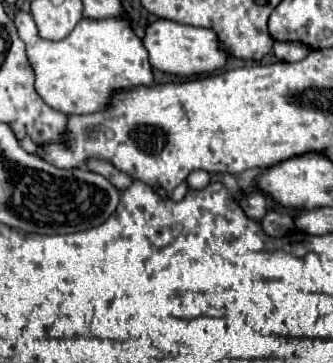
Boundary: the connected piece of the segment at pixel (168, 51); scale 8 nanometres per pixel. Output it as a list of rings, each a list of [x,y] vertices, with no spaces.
[[[156,20],[148,24],[142,44],[148,50],[152,68],[160,72],[176,74],[176,76],[192,76],[192,74],[202,74],[202,72],[212,72],[216,68],[224,68],[226,58],[228,58],[228,54],[222,54],[222,50],[218,50],[218,38],[214,38],[212,30],[186,26],[186,24],[178,24],[172,20]]]

